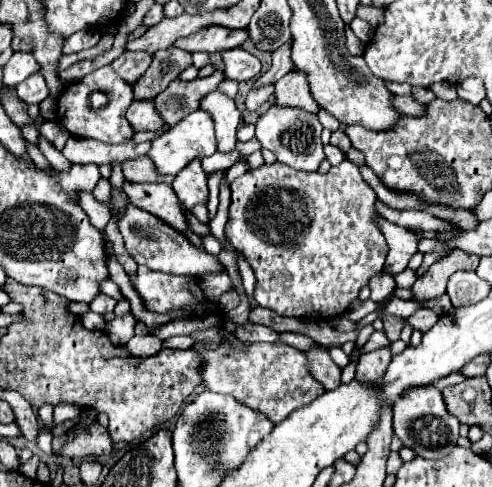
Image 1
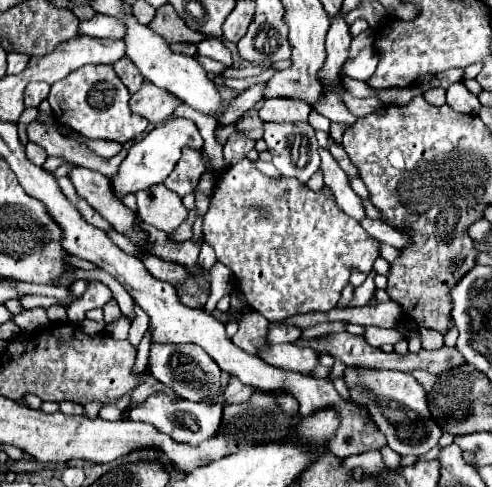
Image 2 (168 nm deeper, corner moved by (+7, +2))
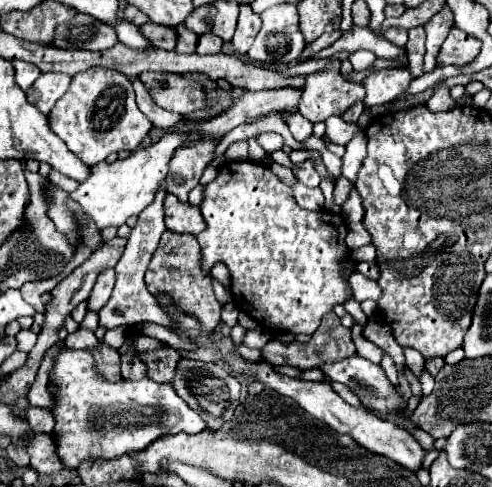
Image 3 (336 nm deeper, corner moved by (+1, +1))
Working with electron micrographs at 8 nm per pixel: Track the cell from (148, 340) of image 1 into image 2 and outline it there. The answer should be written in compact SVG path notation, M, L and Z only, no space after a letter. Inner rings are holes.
M151 344L149 348L149 366L151 370L159 370L159 382L171 386L181 398L201 402L221 392L221 370L217 362L205 354L199 346L189 344Z

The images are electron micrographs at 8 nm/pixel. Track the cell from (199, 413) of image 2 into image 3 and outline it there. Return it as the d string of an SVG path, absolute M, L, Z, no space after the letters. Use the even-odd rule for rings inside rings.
M63 347L49 371L49 385L55 387L51 393L53 405L49 407L55 417L53 433L57 435L57 455L65 469L79 469L83 461L95 461L95 459L117 459L121 455L139 453L147 449L149 443L163 435L175 435L175 433L199 433L203 431L205 423L203 419L187 407L187 403L175 393L171 385L155 383L147 377L139 381L131 379L119 379L109 381L103 375L97 373L97 363L93 355L87 349L67 349Z

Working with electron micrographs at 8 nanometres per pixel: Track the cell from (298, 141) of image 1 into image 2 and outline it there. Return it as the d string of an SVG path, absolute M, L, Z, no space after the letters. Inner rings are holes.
M263 122L263 140L283 176L307 182L319 168L317 138L309 122Z

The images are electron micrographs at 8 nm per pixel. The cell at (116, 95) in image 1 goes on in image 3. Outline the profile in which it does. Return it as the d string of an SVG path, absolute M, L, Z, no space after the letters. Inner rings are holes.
M101 67L77 73L73 77L73 83L71 83L69 91L51 109L49 125L65 141L67 149L71 153L79 155L79 159L83 159L83 163L87 163L87 167L95 167L95 163L101 163L111 153L135 151L153 127L151 121L139 111L139 107L135 103L135 93L133 93L131 81L125 75L119 75L117 71L101 69Z

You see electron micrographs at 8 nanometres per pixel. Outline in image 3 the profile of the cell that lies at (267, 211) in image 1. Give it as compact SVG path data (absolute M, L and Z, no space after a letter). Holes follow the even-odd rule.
M227 161L217 171L217 177L205 185L201 201L201 213L207 223L207 229L197 235L201 245L201 269L211 271L213 265L223 263L231 273L235 307L251 315L261 327L293 335L313 335L321 317L331 311L333 305L345 303L345 299L351 297L347 281L339 275L341 257L347 255L347 245L343 241L347 225L343 217L325 209L301 209L291 187L279 181L279 177L265 165L253 161Z

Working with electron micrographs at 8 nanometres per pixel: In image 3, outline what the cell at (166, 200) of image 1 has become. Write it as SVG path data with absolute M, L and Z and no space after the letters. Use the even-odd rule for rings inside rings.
M171 193L165 197L165 225L169 231L191 235L199 235L205 229L205 221L199 207L181 203Z

